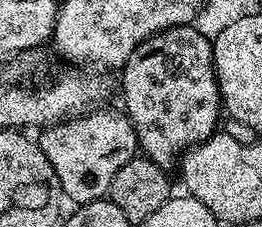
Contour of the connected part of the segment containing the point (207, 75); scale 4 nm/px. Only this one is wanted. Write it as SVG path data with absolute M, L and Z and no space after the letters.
M194 25L170 27L145 39L143 43L136 45L136 49L132 49L132 57L128 57L128 61L120 69L121 106L132 121L141 154L163 169L170 169L173 163L175 166L191 147L215 134L220 127L218 114L221 116L224 111L222 94L218 91L214 72L214 48L211 40L205 39L196 28Z

